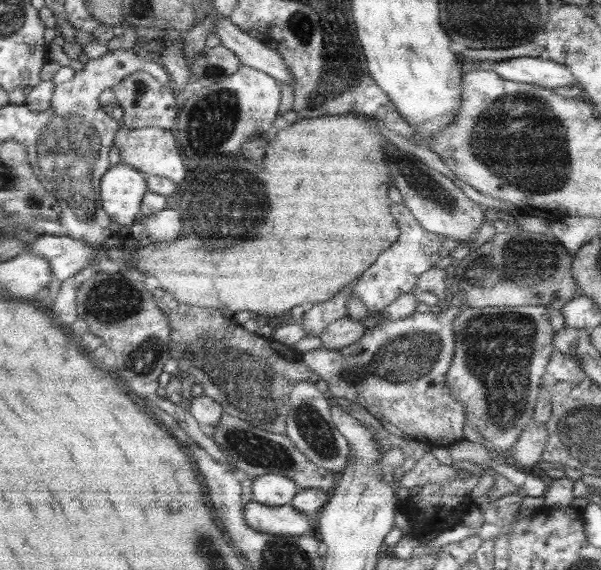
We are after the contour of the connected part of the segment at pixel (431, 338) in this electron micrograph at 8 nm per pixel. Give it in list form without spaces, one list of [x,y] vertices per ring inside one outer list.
[[[445,307],[441,312],[411,313],[408,317],[382,322],[368,328],[362,337],[339,350],[319,348],[301,353],[303,365],[310,369],[320,380],[326,381],[328,390],[336,398],[344,398],[356,403],[378,419],[402,430],[411,440],[432,445],[453,445],[462,442],[466,431],[466,409],[447,387],[447,374],[454,357],[454,328],[452,323],[458,317],[461,307]]]

